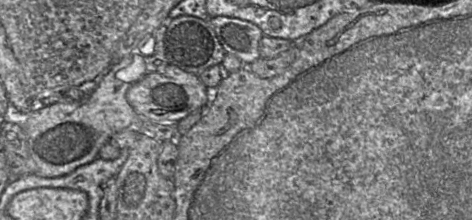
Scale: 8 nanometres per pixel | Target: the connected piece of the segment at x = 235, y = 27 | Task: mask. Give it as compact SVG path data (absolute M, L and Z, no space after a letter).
M226 16L210 17L208 21L226 53L235 55L244 65L260 58L259 43L264 34L257 25Z

